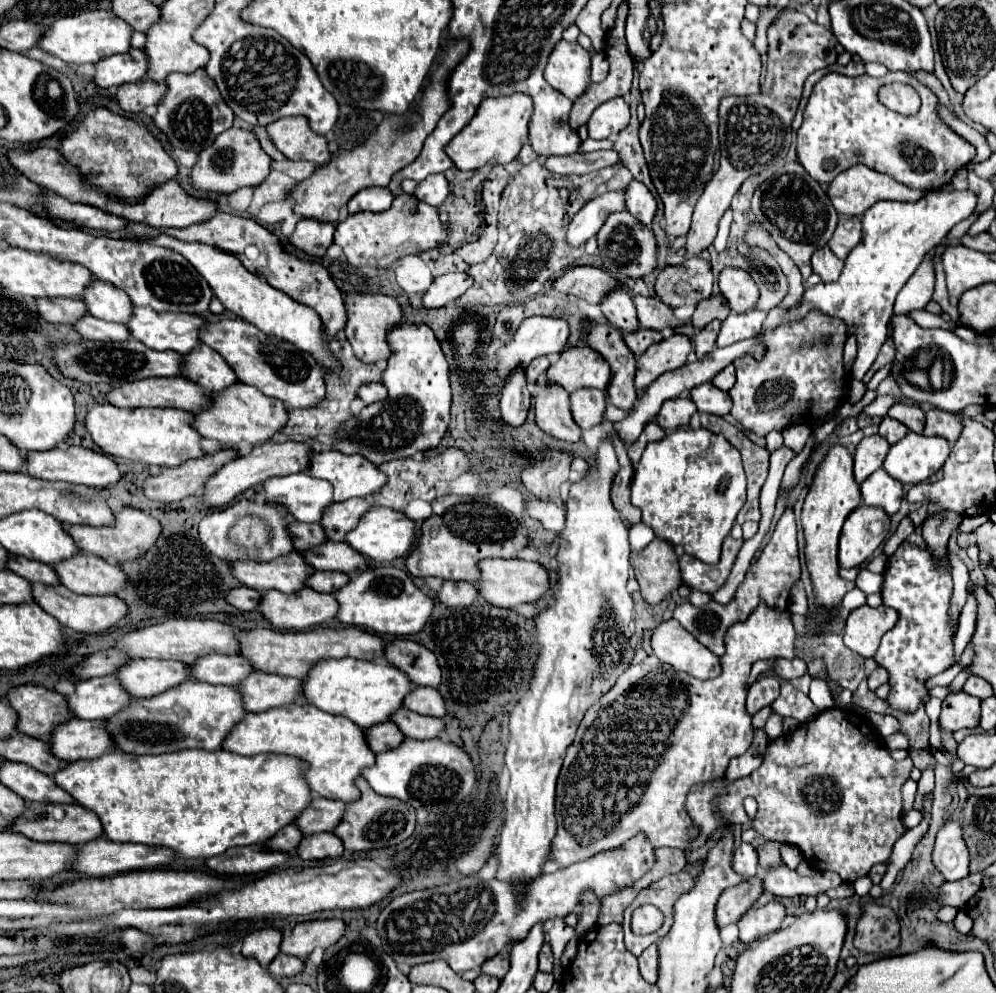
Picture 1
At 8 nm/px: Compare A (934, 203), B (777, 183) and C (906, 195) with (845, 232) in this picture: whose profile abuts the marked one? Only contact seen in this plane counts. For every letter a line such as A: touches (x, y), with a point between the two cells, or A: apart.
A: touches (852, 249)
B: touches (835, 229)
C: touches (848, 216)

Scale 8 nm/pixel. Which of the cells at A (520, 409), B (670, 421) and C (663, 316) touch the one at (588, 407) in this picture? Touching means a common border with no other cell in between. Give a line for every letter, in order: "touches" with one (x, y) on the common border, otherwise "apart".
A: apart
B: apart
C: apart

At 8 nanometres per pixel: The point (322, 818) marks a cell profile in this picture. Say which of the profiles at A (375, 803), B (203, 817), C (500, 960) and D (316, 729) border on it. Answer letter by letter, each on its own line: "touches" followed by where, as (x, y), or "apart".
A: touches (341, 819)
B: touches (304, 809)
C: apart
D: touches (331, 799)

